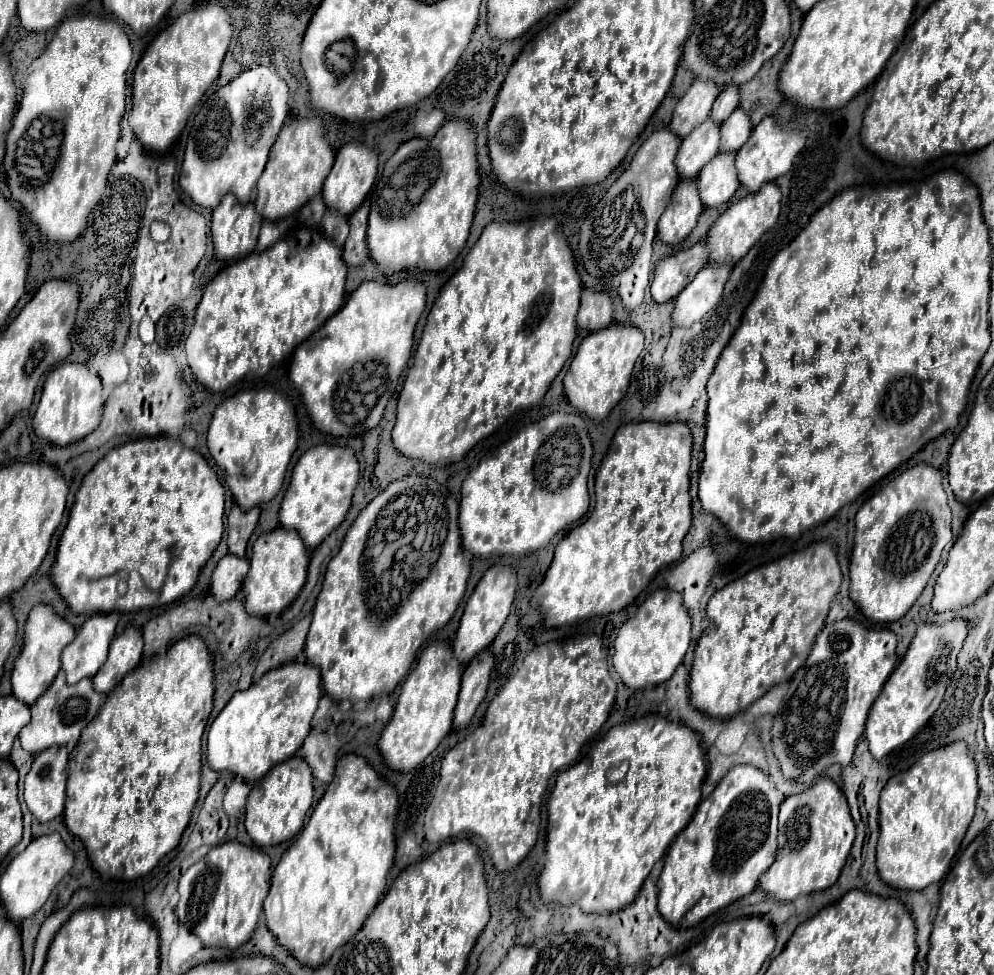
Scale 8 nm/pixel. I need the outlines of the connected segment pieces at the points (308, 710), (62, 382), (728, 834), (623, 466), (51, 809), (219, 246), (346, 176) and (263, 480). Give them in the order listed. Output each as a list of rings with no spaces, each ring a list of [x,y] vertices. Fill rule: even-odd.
[[[286,663],[268,671],[258,683],[252,683],[246,691],[234,693],[222,713],[214,719],[208,731],[208,763],[216,771],[232,771],[248,783],[262,779],[274,765],[292,757],[310,733],[310,723],[318,701],[322,697],[322,679],[314,665],[310,663]]]
[[[62,363],[54,371],[50,371],[44,381],[42,397],[32,419],[32,427],[38,437],[50,441],[52,445],[64,447],[90,435],[100,423],[102,409],[104,395],[100,377],[96,373],[90,373],[84,363]]]
[[[736,765],[726,777],[716,785],[710,797],[700,801],[692,821],[684,831],[674,839],[666,853],[664,869],[660,875],[662,887],[658,895],[658,911],[660,915],[674,927],[686,929],[700,923],[712,911],[722,909],[736,899],[748,895],[758,877],[772,865],[776,857],[776,827],[778,827],[778,791],[760,769],[752,765]]]
[[[684,423],[622,425],[602,459],[596,475],[596,505],[590,517],[574,527],[554,549],[554,561],[532,601],[540,607],[548,627],[560,627],[594,615],[608,615],[630,605],[648,585],[650,577],[682,555],[682,541],[692,527],[690,513],[690,457],[692,433]]]
[[[66,747],[44,749],[32,763],[24,783],[24,801],[28,811],[40,821],[48,823],[64,813],[66,803]]]
[[[228,193],[220,205],[212,211],[212,243],[214,255],[224,261],[240,259],[256,249],[258,233],[262,227],[262,215],[254,203],[240,203]]]
[[[350,141],[350,143],[342,145],[336,153],[336,161],[334,161],[332,171],[324,181],[322,199],[324,199],[326,207],[336,209],[344,215],[354,213],[354,209],[358,209],[358,205],[364,201],[364,197],[372,189],[372,185],[376,181],[376,173],[378,173],[378,153],[376,153],[376,149],[370,149],[370,147],[362,145],[360,141]]]
[[[276,387],[240,391],[224,399],[210,421],[208,451],[222,469],[224,481],[242,509],[260,505],[276,497],[298,443],[298,423],[294,403]]]

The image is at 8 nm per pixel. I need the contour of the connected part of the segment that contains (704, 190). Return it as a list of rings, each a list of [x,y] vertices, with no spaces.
[[[718,153],[702,167],[698,175],[698,189],[706,207],[718,207],[726,203],[740,187],[734,161],[736,153]]]

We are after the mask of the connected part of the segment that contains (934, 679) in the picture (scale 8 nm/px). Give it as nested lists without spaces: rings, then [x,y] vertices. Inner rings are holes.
[[[952,619],[946,623],[924,623],[918,627],[902,663],[894,669],[878,701],[874,701],[868,713],[864,735],[874,759],[882,759],[892,749],[910,741],[934,715],[956,671],[956,657],[962,649],[966,633],[968,629],[964,619]]]

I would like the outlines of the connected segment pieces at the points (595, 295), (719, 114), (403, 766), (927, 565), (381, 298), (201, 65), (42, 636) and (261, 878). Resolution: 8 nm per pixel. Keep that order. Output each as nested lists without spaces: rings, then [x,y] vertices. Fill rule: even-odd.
[[[584,289],[578,311],[578,329],[588,329],[588,331],[602,329],[612,323],[612,315],[614,315],[614,305],[608,293]]]
[[[726,85],[724,91],[716,97],[710,117],[712,117],[714,121],[720,121],[720,123],[722,123],[722,121],[724,121],[724,119],[726,119],[738,105],[740,105],[738,85]]]
[[[434,641],[422,649],[416,667],[406,677],[394,715],[380,737],[380,753],[396,771],[412,771],[420,765],[438,743],[450,733],[454,707],[460,693],[460,677],[464,665],[454,657],[452,647],[444,641]]]
[[[918,463],[898,477],[894,477],[886,487],[874,493],[856,513],[856,535],[854,535],[854,551],[850,559],[850,599],[862,609],[862,613],[880,623],[890,623],[902,619],[908,609],[914,605],[918,595],[922,593],[926,581],[930,579],[936,563],[940,561],[942,549],[952,539],[950,529],[950,507],[946,503],[944,477],[938,469]]]
[[[374,279],[364,281],[354,293],[350,293],[344,307],[334,317],[330,317],[330,321],[326,321],[318,331],[314,331],[302,345],[298,345],[290,363],[290,381],[302,393],[306,409],[320,431],[354,437],[366,433],[368,429],[380,423],[384,407],[390,401],[392,393],[396,391],[398,379],[410,359],[414,329],[424,307],[426,307],[426,287],[420,281],[404,279],[396,285],[380,283]],[[368,361],[376,361],[384,365],[384,371],[374,375],[374,371],[366,369],[364,365]]]
[[[202,5],[182,13],[150,41],[134,71],[130,125],[148,151],[166,151],[186,125],[196,103],[218,77],[234,27],[220,5]]]
[[[46,603],[34,605],[28,615],[28,621],[26,621],[24,647],[18,655],[18,659],[14,661],[14,671],[12,671],[14,697],[18,697],[26,705],[32,705],[50,687],[50,683],[58,675],[62,649],[66,645],[70,645],[70,641],[74,641],[74,637],[76,637],[76,629],[66,619],[62,619],[52,609],[52,605],[46,605]]]
[[[226,841],[222,845],[212,847],[204,859],[194,863],[180,877],[180,883],[178,883],[180,901],[176,905],[176,913],[180,923],[188,931],[196,933],[206,947],[236,949],[252,937],[252,931],[262,913],[262,903],[268,891],[270,891],[270,857],[262,853],[258,847],[248,847],[238,841]]]

